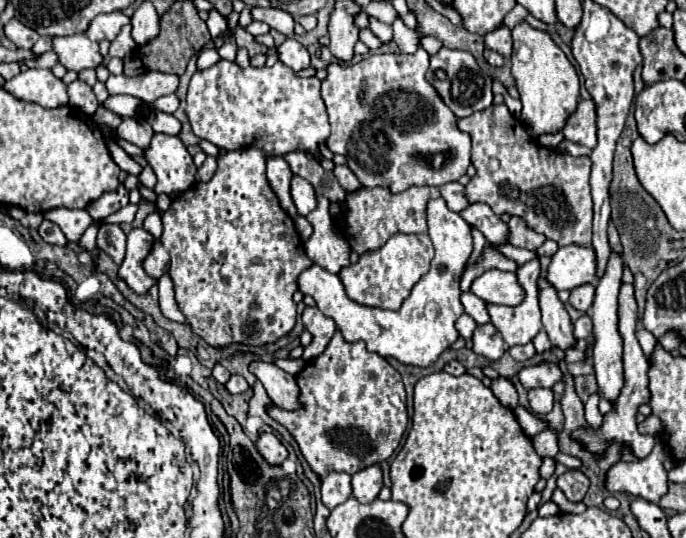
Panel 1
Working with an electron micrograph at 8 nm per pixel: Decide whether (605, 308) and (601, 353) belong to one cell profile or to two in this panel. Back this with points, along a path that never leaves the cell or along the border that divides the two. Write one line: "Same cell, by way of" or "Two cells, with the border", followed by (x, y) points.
Same cell, by way of (606, 331)

